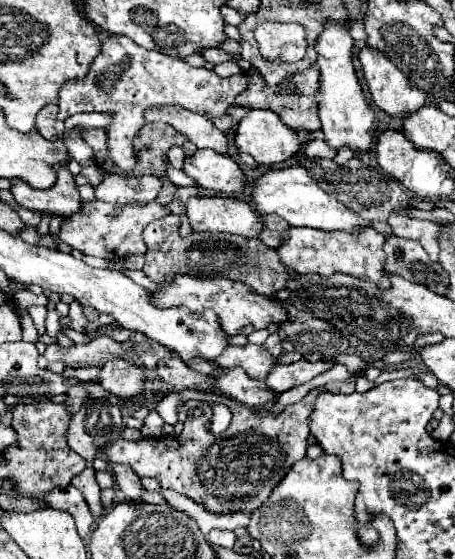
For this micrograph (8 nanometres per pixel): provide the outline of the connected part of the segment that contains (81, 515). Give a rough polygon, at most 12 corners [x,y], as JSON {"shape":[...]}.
{"shape":[[55,488],[43,498],[45,506],[65,510],[75,518],[85,540],[93,528],[93,514],[83,494]]}

